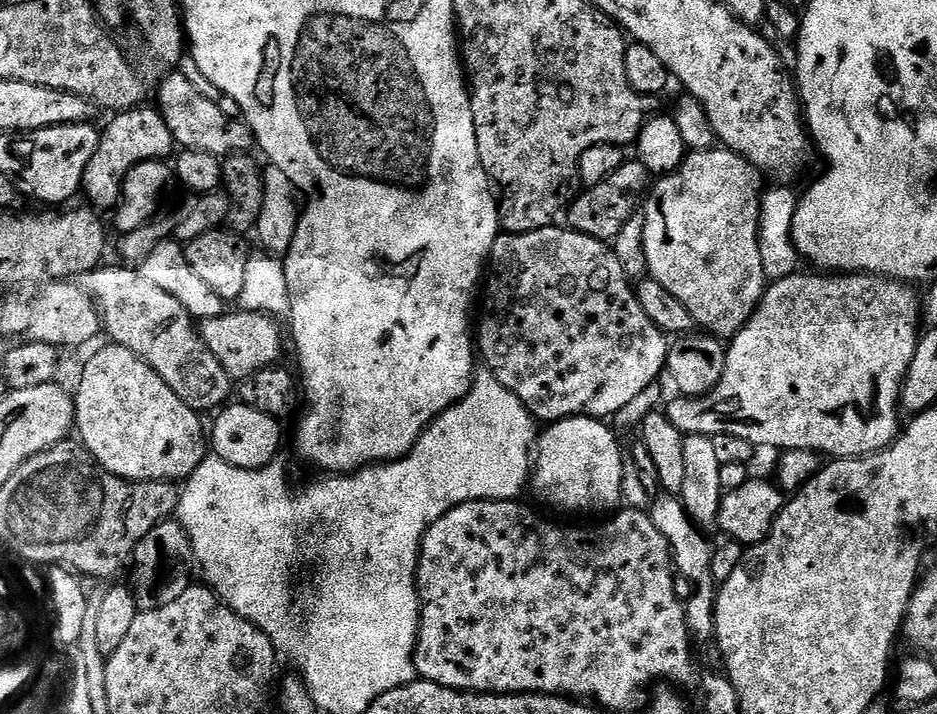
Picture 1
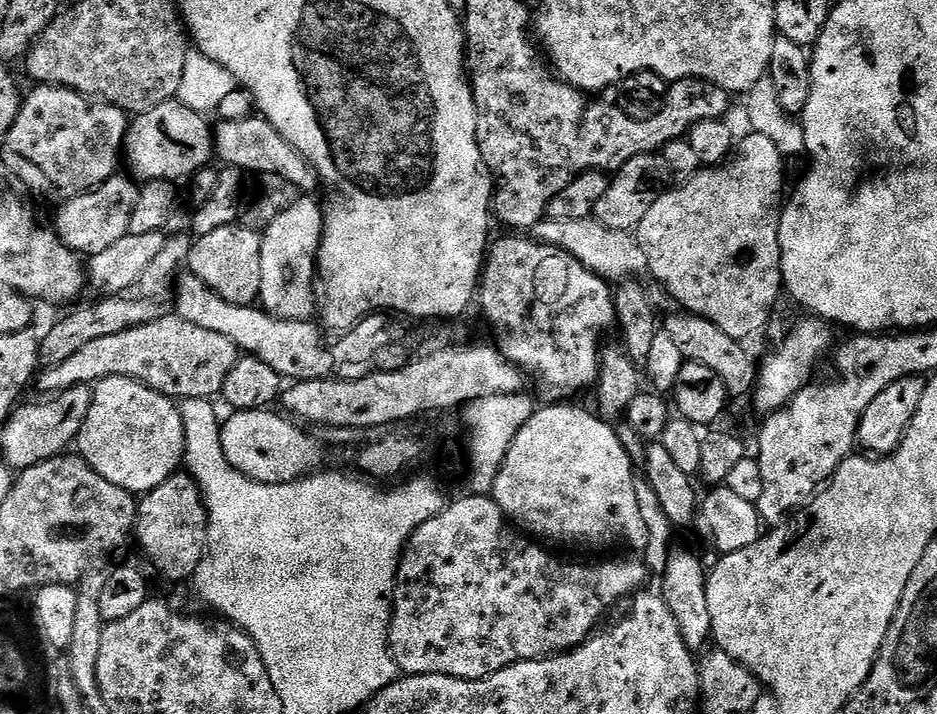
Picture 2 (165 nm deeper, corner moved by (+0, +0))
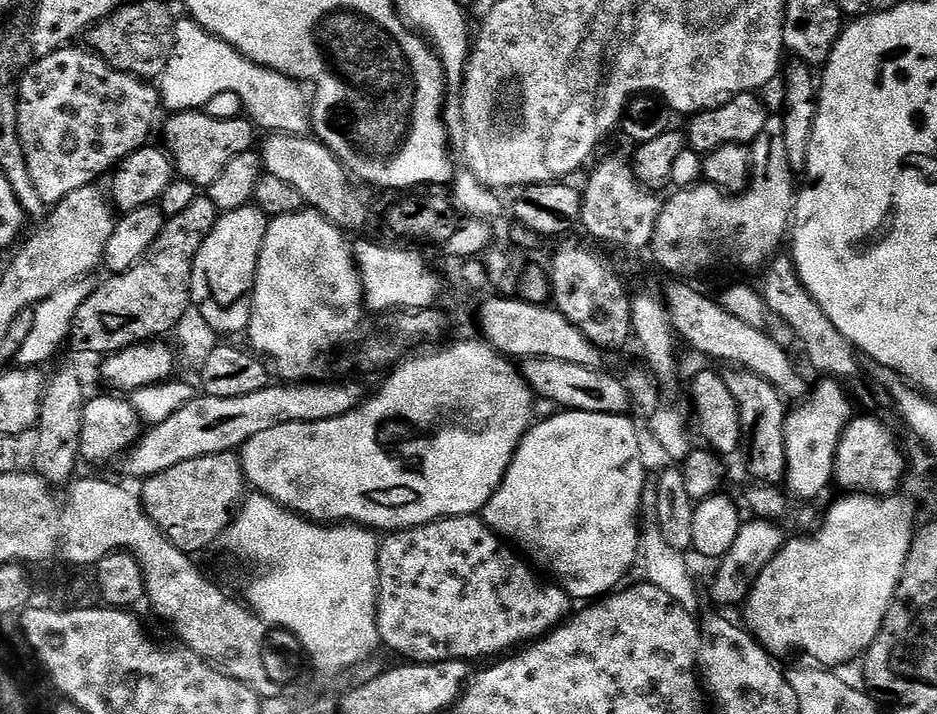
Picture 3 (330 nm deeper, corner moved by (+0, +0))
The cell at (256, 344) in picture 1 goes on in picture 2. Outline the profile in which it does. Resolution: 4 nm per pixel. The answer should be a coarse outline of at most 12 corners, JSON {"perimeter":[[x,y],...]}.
{"perimeter":[[169,314],[39,373],[44,394],[125,376],[177,402],[221,395],[241,355]]}

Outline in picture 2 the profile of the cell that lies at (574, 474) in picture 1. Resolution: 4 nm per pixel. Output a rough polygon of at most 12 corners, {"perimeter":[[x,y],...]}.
{"perimeter":[[537,407],[490,495],[541,541],[644,524],[616,428]]}

